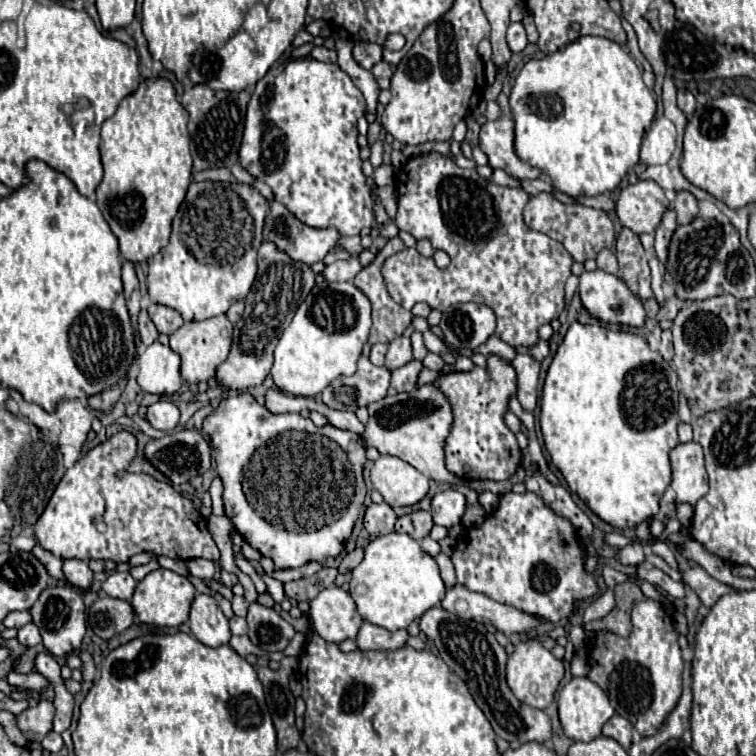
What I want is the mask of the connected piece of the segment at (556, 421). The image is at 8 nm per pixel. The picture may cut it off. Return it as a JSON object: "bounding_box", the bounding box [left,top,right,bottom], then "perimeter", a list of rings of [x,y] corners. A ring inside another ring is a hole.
{"bounding_box":[540,321,680,527],"perimeter":[[[574,321],[566,333],[566,339],[560,343],[546,381],[544,381],[544,389],[542,389],[542,401],[540,401],[540,427],[542,427],[542,435],[544,435],[544,445],[552,457],[552,463],[560,469],[560,473],[564,475],[564,479],[568,481],[568,487],[578,493],[578,497],[606,523],[614,525],[614,527],[634,527],[642,521],[648,521],[650,517],[654,517],[658,513],[658,501],[664,495],[666,487],[672,481],[672,471],[670,471],[670,451],[678,445],[678,433],[676,427],[680,423],[678,417],[678,373],[674,369],[672,363],[668,363],[658,351],[652,351],[648,347],[648,343],[632,333],[632,331],[614,331],[614,329],[606,329],[602,325],[584,325]]]}

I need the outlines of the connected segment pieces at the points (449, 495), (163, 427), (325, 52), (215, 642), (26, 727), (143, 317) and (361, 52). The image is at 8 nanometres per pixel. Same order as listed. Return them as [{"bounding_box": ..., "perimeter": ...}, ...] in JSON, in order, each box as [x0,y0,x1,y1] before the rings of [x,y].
[{"bounding_box":[430,489,466,527],"perimeter":[[[444,489],[434,495],[430,513],[432,513],[432,519],[436,525],[452,527],[452,525],[460,523],[464,509],[466,509],[464,495],[458,493],[456,489]]]},{"bounding_box":[146,401,180,431],"perimeter":[[[158,401],[148,407],[146,419],[158,431],[172,431],[172,429],[176,429],[176,425],[180,421],[180,411],[170,401]]]},{"bounding_box":[310,47,336,61],"perimeter":[[[314,47],[310,57],[314,57],[316,61],[336,61],[336,51],[334,49],[326,49],[326,47]]]},{"bounding_box":[190,595,230,647],"perimeter":[[[196,595],[190,609],[190,629],[196,639],[208,647],[220,647],[230,641],[228,619],[212,595]]]},{"bounding_box":[18,699,54,741],"perimeter":[[[48,699],[38,701],[36,707],[28,707],[22,715],[18,715],[18,729],[24,733],[28,741],[42,741],[44,735],[52,729],[54,719],[54,705]]]},{"bounding_box":[138,309,158,345],"perimeter":[[[146,309],[140,311],[140,315],[138,315],[138,323],[140,323],[138,329],[140,329],[140,339],[142,339],[142,343],[144,343],[144,345],[152,345],[152,343],[158,339],[158,331],[156,331],[154,323],[148,319]]]},{"bounding_box":[354,43,380,69],"perimeter":[[[356,43],[354,45],[354,59],[364,67],[364,69],[370,69],[374,63],[380,61],[380,45],[374,45],[374,43]]]}]

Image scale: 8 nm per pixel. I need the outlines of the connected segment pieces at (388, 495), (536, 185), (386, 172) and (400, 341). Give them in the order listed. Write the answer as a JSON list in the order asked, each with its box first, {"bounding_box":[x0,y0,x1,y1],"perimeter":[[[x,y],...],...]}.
[{"bounding_box":[370,455,429,507],"perimeter":[[[380,455],[374,461],[370,481],[392,507],[414,505],[429,491],[429,481],[420,471],[392,455]]]},{"bounding_box":[520,179,552,195],"perimeter":[[[534,179],[534,181],[520,181],[520,185],[522,185],[522,189],[528,193],[528,195],[536,195],[536,193],[540,193],[540,191],[548,191],[548,193],[552,193],[552,185],[550,183],[544,183],[544,181],[540,181],[540,179]]]},{"bounding_box":[373,164,395,187],"perimeter":[[[382,164],[374,170],[373,177],[378,187],[392,184],[395,168],[391,164]]]},{"bounding_box":[386,335,412,371],"perimeter":[[[400,335],[396,337],[394,341],[388,343],[388,353],[386,353],[386,369],[392,371],[392,369],[398,369],[406,363],[412,361],[412,343],[410,343],[410,337],[406,335]]]}]

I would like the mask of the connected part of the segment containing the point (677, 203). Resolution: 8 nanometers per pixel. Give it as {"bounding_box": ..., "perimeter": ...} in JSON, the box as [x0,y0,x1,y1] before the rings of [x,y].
{"bounding_box":[672,191,698,223],"perimeter":[[[678,191],[672,209],[678,215],[678,223],[690,223],[698,215],[698,199],[690,191]]]}

